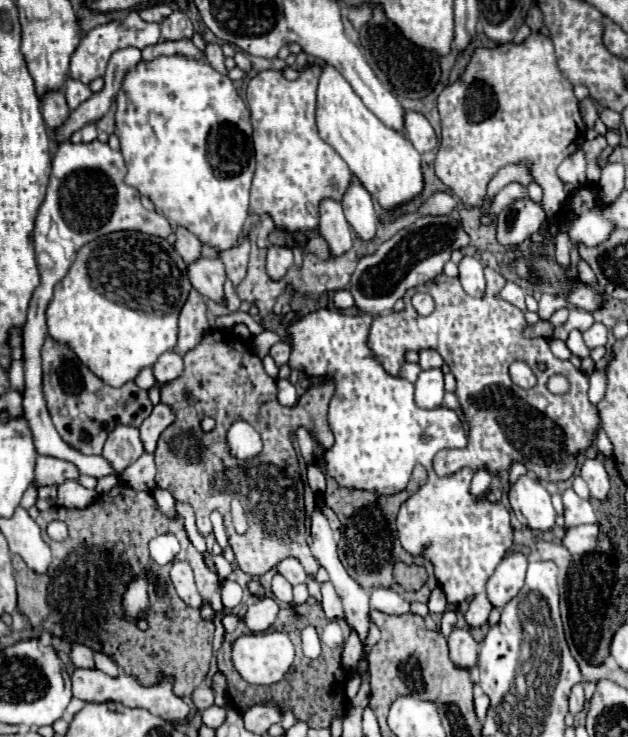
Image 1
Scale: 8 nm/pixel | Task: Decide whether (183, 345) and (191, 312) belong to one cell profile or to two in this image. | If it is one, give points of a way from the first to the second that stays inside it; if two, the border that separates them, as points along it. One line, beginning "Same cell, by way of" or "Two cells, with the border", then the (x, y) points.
Same cell, by way of (191, 339), (191, 330)

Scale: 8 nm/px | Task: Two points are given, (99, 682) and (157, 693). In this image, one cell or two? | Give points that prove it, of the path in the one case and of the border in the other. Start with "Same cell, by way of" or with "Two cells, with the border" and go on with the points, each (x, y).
Same cell, by way of (128, 689)

